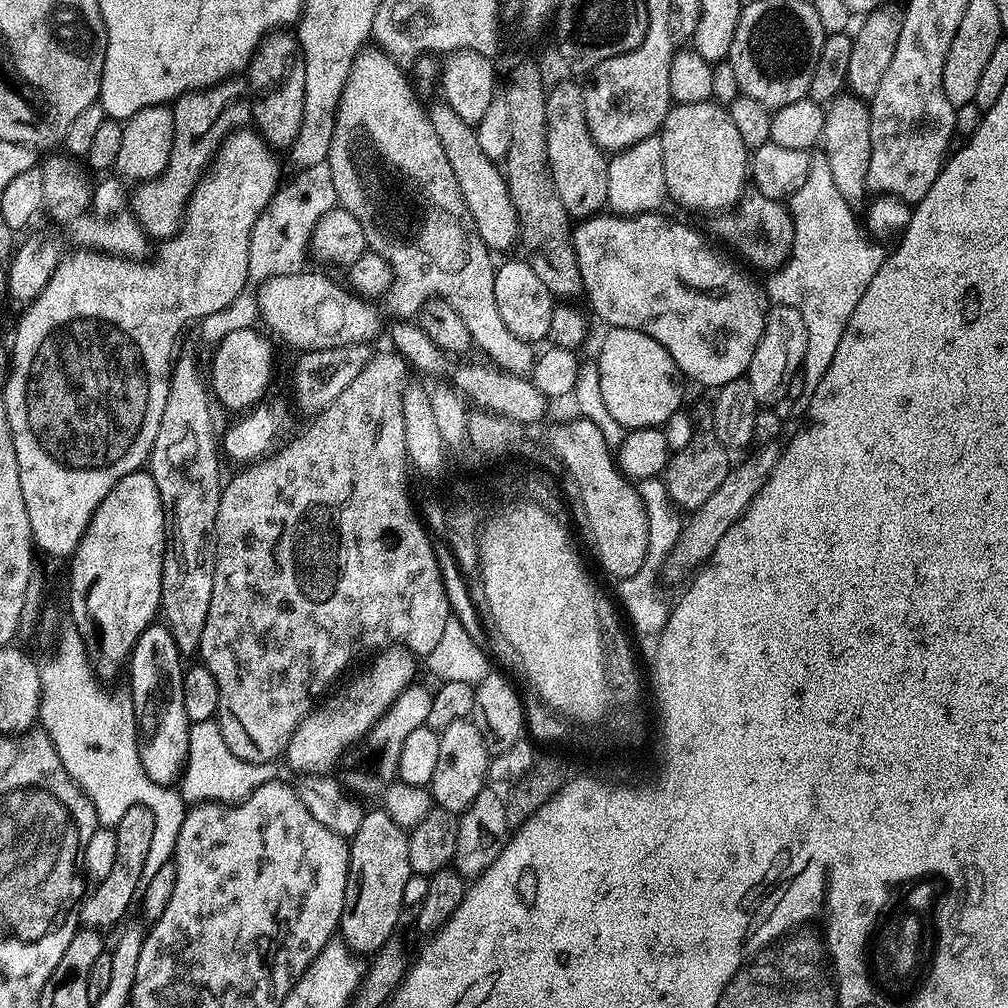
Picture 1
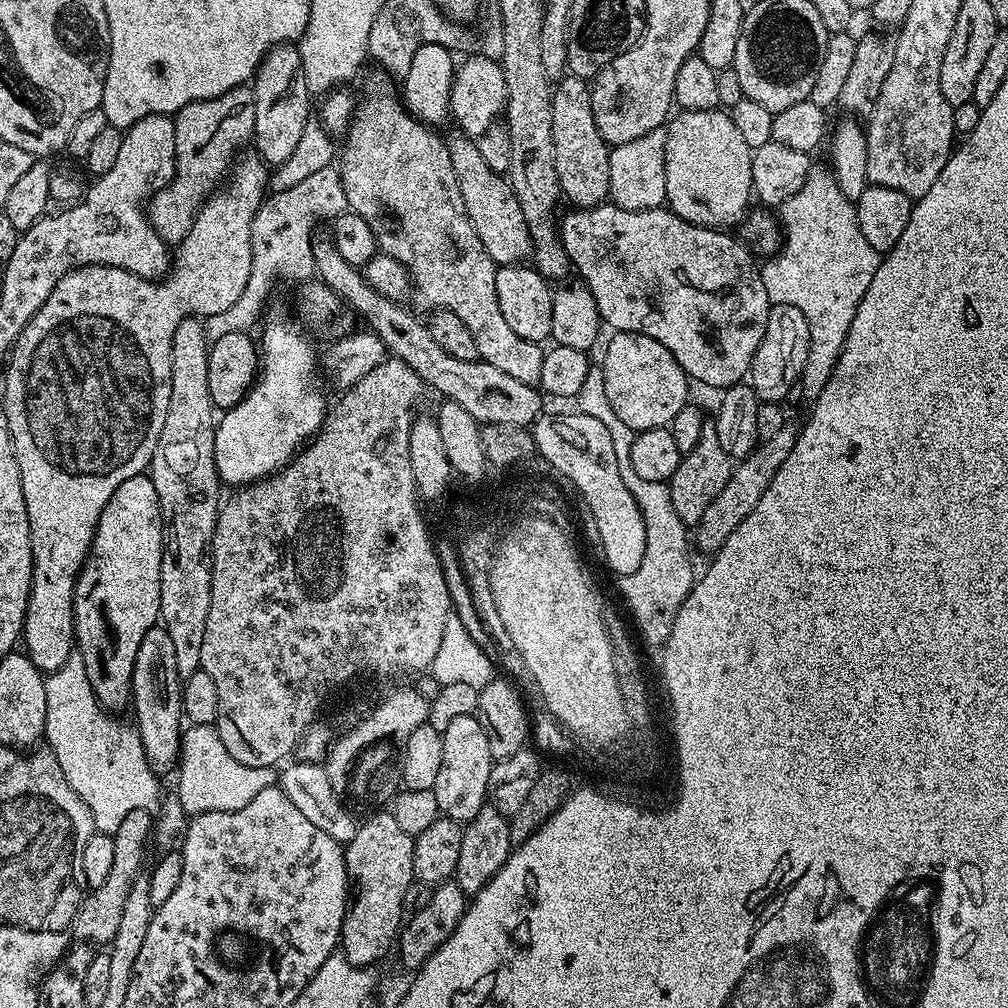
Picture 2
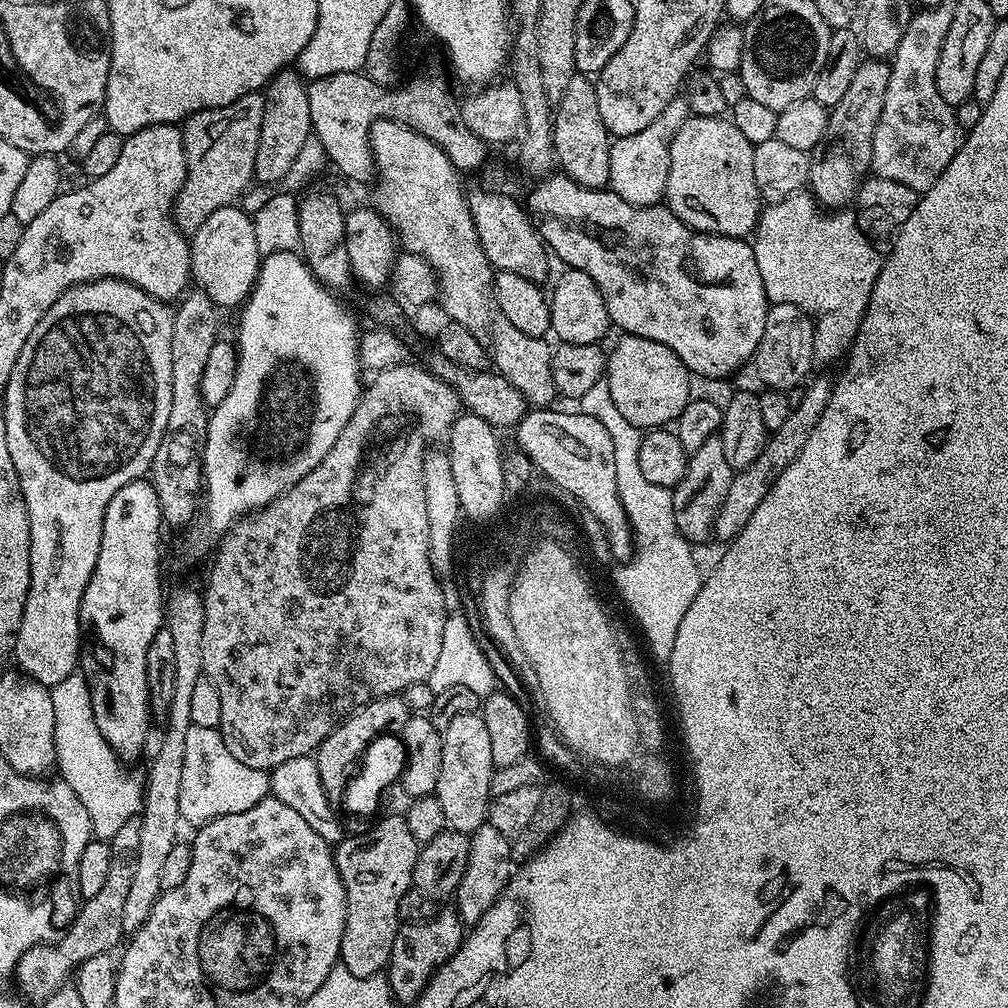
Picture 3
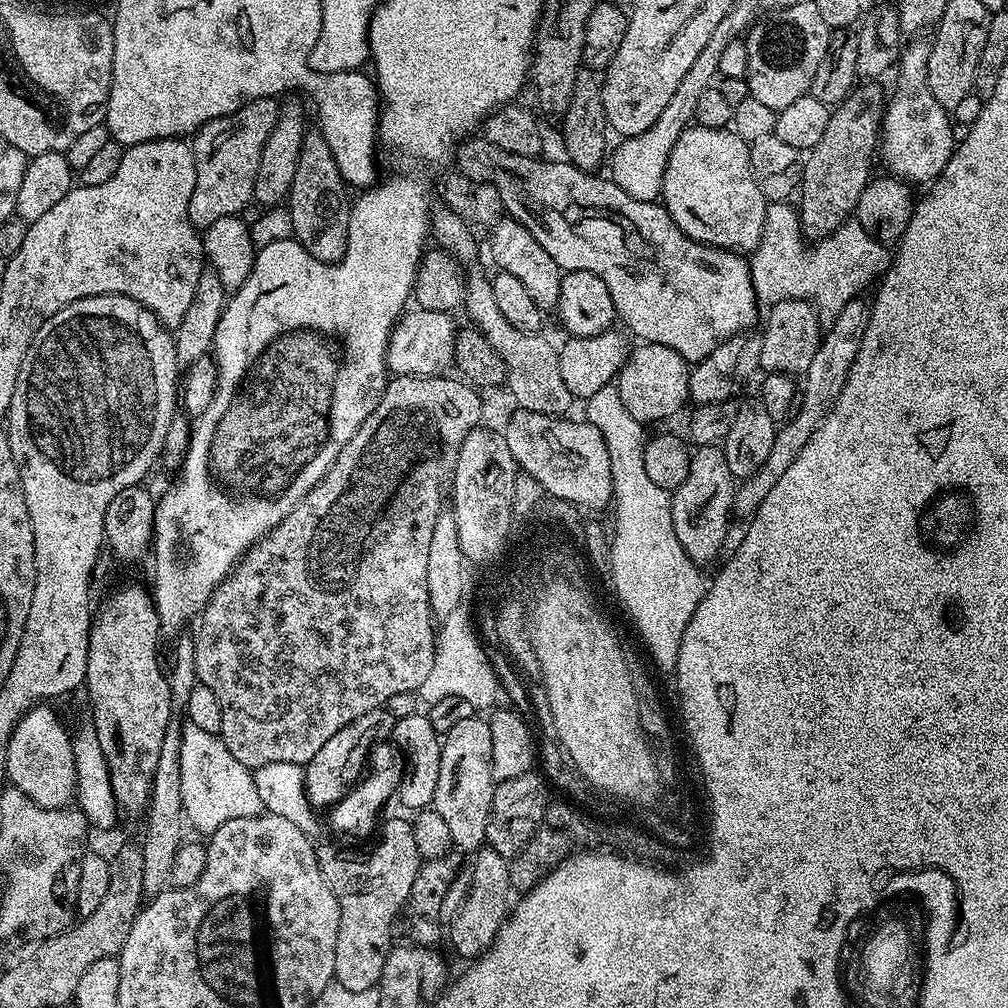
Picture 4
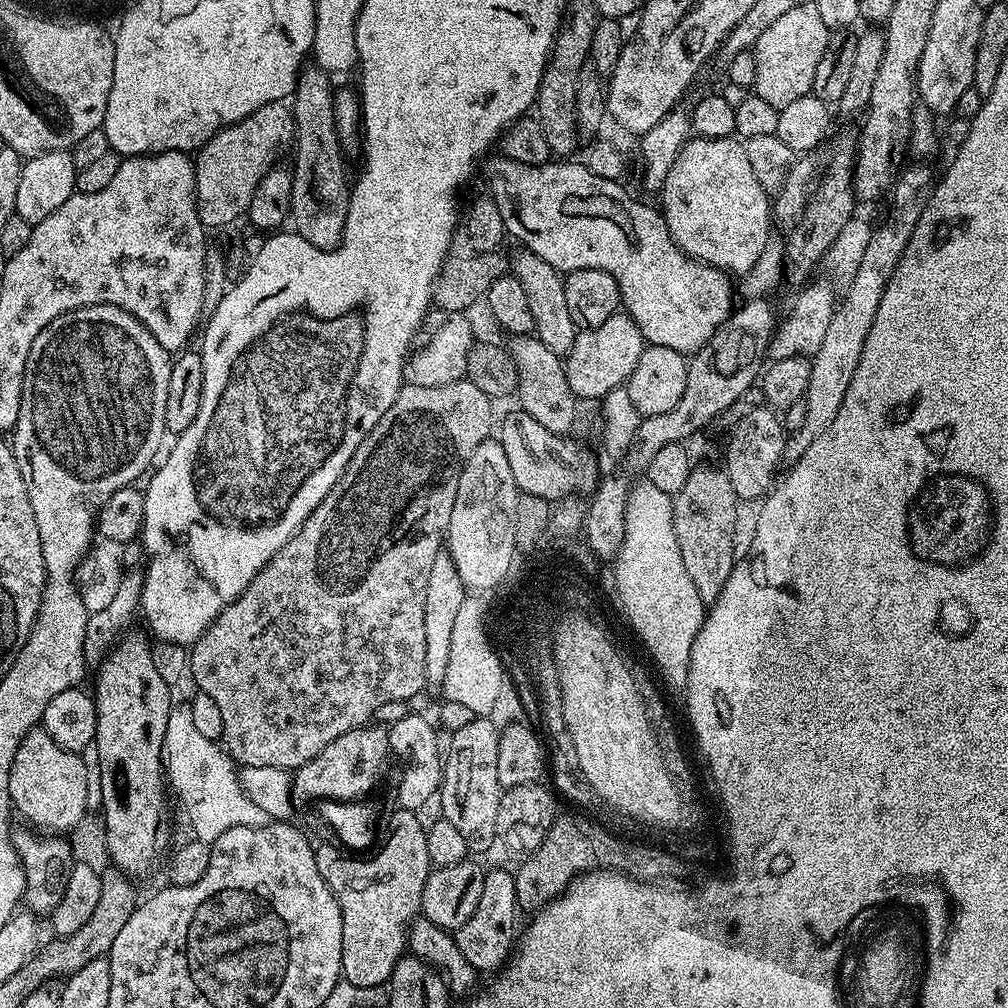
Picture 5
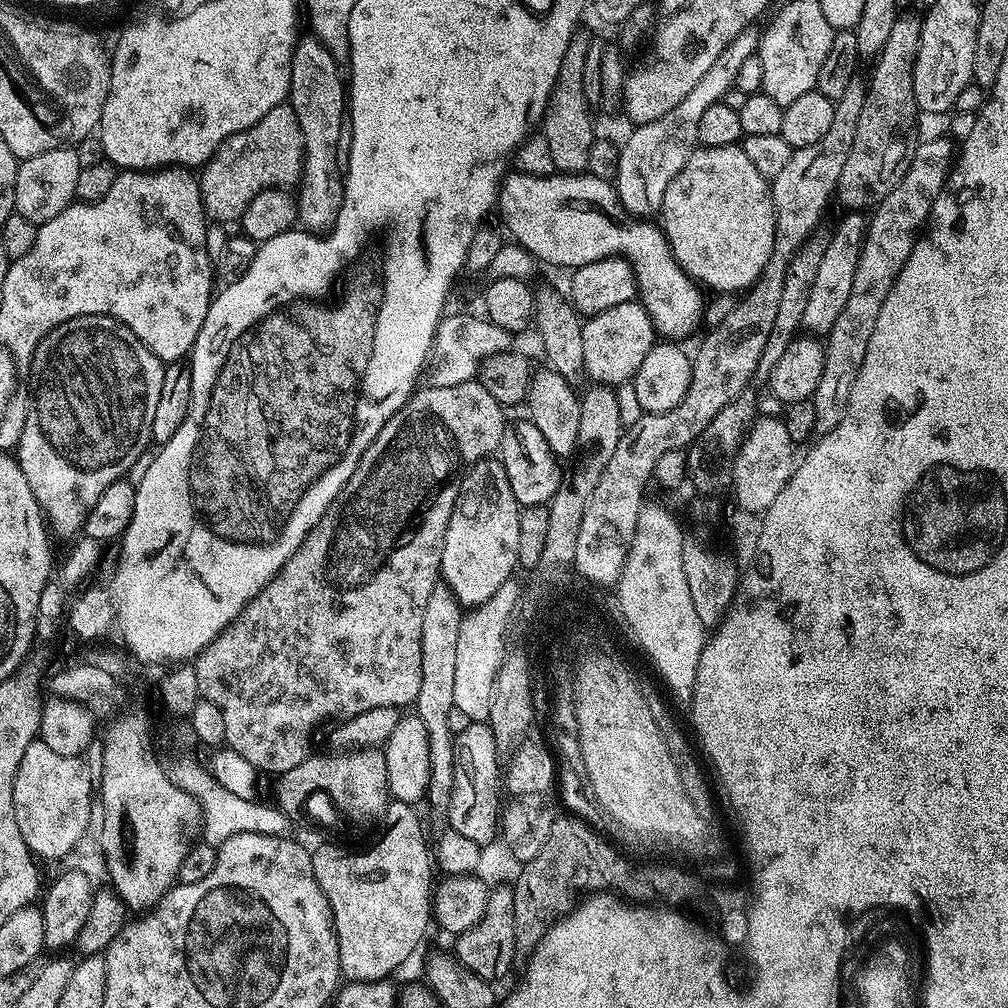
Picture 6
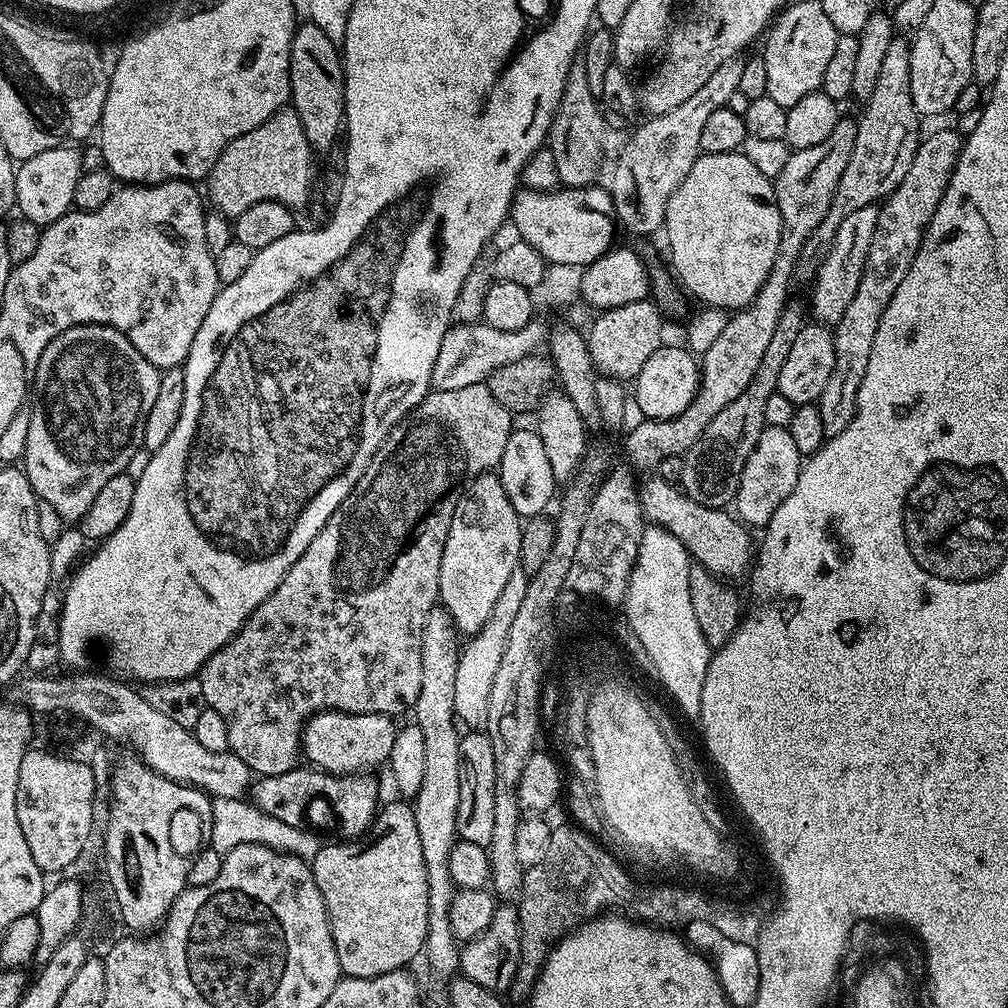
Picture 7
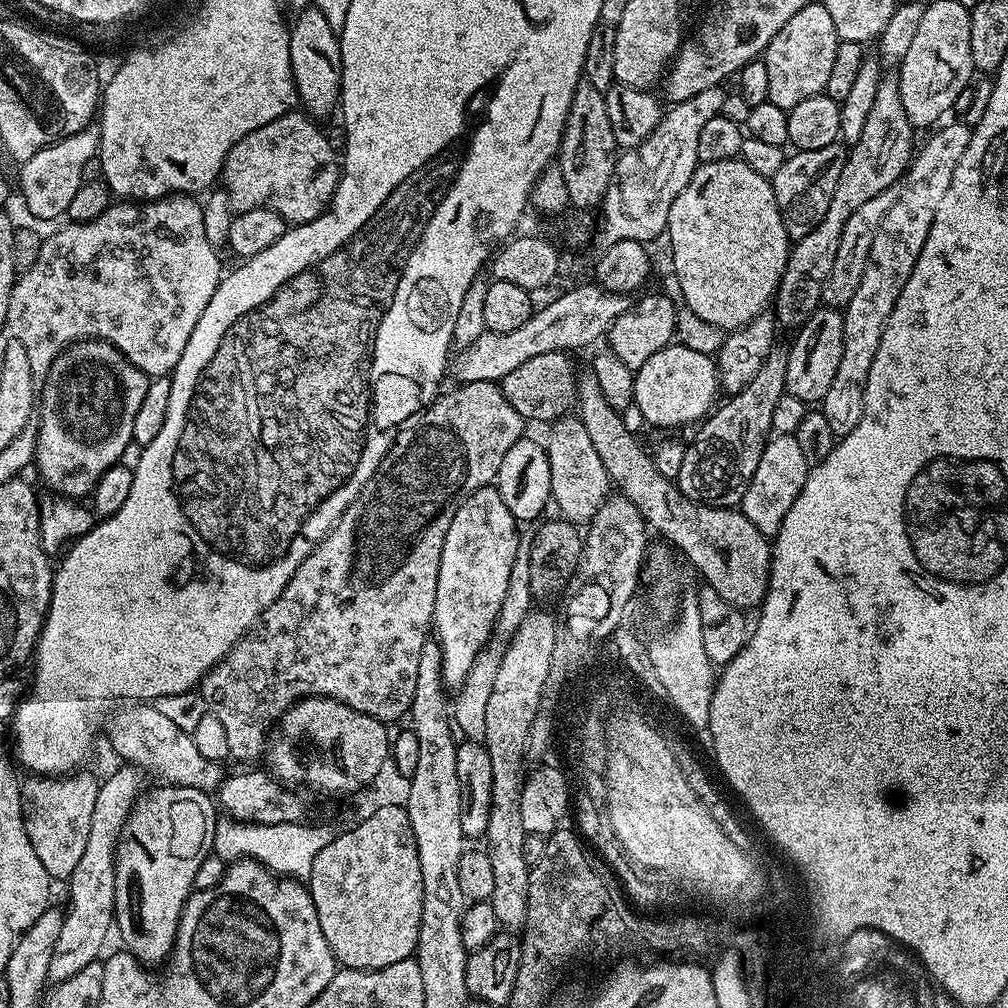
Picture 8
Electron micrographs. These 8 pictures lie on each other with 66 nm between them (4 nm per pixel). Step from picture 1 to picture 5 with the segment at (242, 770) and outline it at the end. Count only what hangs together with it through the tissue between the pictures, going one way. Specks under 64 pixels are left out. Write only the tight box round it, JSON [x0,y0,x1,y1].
[162,703,269,845]

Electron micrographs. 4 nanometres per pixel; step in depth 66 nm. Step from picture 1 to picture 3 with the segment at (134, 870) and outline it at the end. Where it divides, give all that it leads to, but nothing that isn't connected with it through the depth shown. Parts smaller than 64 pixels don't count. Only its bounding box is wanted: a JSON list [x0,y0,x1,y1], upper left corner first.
[14,819,141,1006]

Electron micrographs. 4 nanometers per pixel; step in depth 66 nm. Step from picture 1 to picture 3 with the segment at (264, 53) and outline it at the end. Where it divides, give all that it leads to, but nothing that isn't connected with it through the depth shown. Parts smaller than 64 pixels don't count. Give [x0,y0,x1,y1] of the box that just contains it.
[254,70,313,186]

